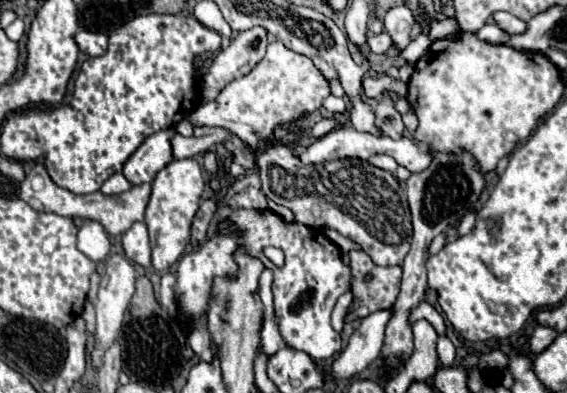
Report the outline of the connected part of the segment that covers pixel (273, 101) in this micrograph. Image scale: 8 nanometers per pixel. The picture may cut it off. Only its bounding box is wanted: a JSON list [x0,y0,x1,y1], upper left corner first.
[186,40,412,266]

